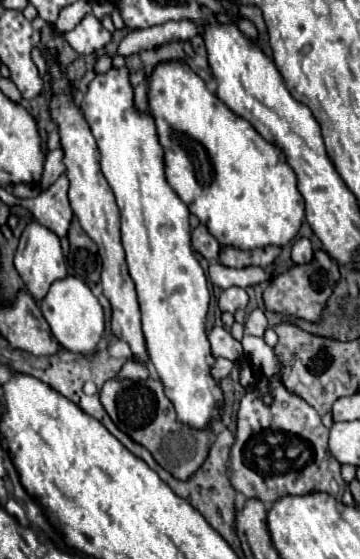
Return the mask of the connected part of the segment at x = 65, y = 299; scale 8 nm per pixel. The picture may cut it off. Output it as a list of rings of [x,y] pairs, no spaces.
[[[65,276],[61,280],[55,280],[51,284],[49,292],[45,294],[45,298],[39,302],[39,308],[45,316],[45,320],[49,322],[53,336],[59,340],[59,344],[65,350],[71,350],[77,354],[95,352],[95,348],[103,336],[103,330],[105,330],[103,308],[83,280],[79,280],[75,276]]]

